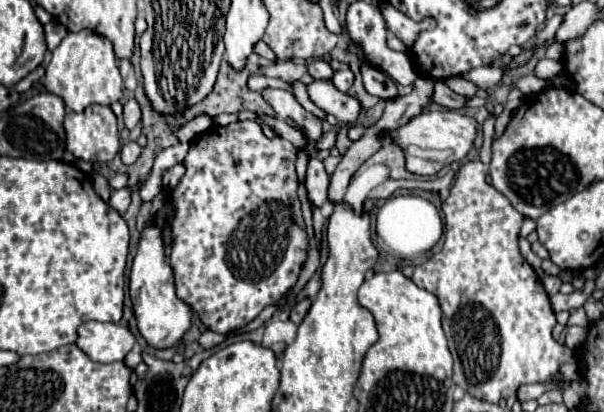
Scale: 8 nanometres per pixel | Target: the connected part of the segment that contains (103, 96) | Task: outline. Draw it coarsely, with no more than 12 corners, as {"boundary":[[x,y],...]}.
{"boundary":[[90,29],[52,51],[44,87],[72,111],[120,101],[112,43]]}

